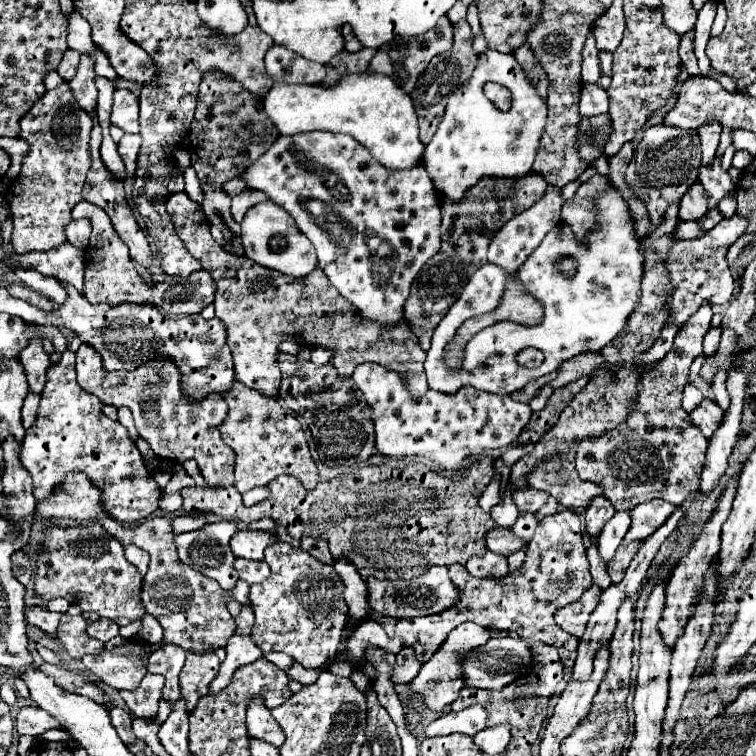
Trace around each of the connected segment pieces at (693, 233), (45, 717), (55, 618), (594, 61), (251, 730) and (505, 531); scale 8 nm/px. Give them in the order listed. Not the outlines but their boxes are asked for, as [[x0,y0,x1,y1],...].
[[676,222,704,240],[16,706,66,736],[26,606,62,638],[582,34,602,84],[246,698,286,748],[488,526,524,558]]

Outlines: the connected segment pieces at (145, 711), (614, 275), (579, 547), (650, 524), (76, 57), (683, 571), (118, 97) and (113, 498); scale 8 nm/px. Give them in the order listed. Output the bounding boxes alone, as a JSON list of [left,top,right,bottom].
[[120,674,164,720],[426,182,644,394],[394,510,592,662],[624,500,678,544],[56,50,80,82],[658,480,738,650],[112,90,138,134],[20,350,162,522]]

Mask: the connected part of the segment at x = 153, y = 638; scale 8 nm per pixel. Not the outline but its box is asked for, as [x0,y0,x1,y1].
[140,614,162,644]

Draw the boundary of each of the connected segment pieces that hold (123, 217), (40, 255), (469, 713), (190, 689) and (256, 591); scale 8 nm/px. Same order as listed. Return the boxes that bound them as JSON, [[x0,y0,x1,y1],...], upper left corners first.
[[82,114,152,268],[12,244,84,290],[426,704,488,738],[180,652,220,714],[250,542,346,668]]

